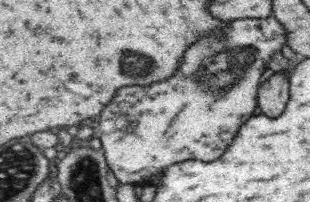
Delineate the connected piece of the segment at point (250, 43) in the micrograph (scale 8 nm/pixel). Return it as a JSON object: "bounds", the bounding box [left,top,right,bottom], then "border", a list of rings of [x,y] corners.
{"bounds":[96,16,285,185],"border":[[[273,16],[265,19],[236,19],[229,25],[223,25],[221,31],[213,31],[189,47],[183,55],[179,71],[171,79],[151,83],[149,87],[121,87],[111,103],[101,111],[96,128],[113,175],[121,183],[141,185],[142,179],[157,176],[161,169],[169,165],[190,159],[210,162],[221,157],[233,141],[237,129],[247,121],[249,115],[253,115],[257,107],[255,93],[261,86],[259,79],[269,66],[273,53],[285,45],[285,38],[285,28]]]}

